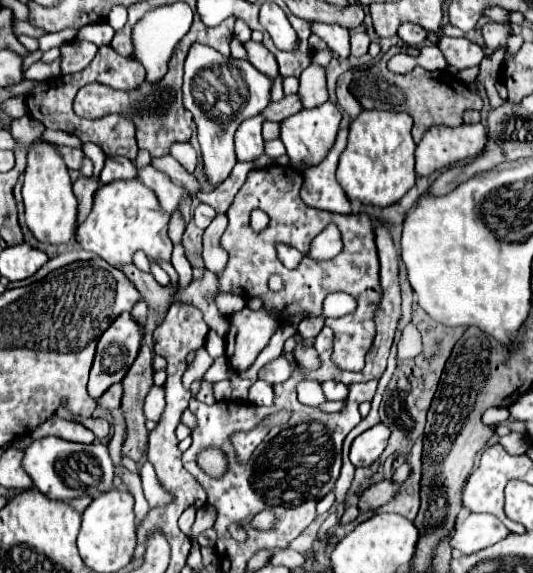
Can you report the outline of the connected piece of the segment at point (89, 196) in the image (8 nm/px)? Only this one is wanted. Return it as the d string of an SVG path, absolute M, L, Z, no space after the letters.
M79 177L73 183L73 193L79 199L79 223L85 221L87 213L91 211L91 203L93 203L93 193L99 187L99 177Z

